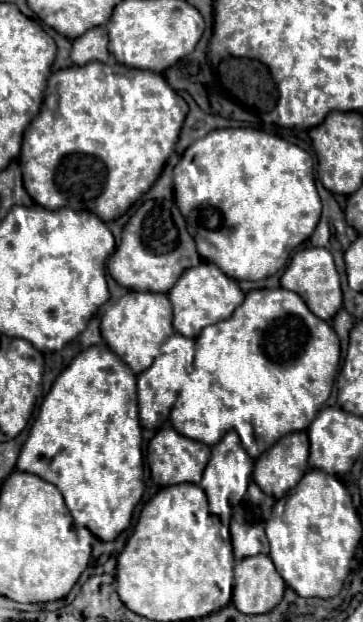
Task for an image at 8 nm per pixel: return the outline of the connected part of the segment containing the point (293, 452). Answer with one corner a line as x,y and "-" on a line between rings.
291,432
255,460
253,480
273,496
283,498
305,474
309,458
307,432

